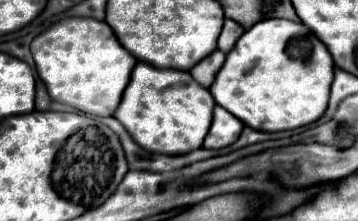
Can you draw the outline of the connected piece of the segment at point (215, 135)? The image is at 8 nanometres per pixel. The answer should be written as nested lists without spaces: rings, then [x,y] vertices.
[[[217,105],[213,109],[213,123],[205,137],[203,147],[205,149],[229,147],[231,143],[237,141],[237,135],[241,135],[241,129],[243,129],[243,123],[239,119],[235,119],[229,111],[225,111],[223,107]]]

